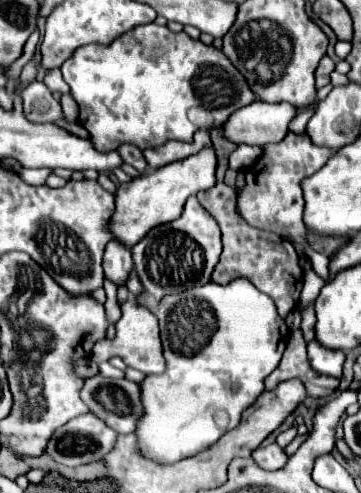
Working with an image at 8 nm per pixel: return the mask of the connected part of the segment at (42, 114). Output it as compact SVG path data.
M32 82L22 92L24 100L24 116L30 122L56 122L66 120L60 104L52 98L52 92L42 82Z

